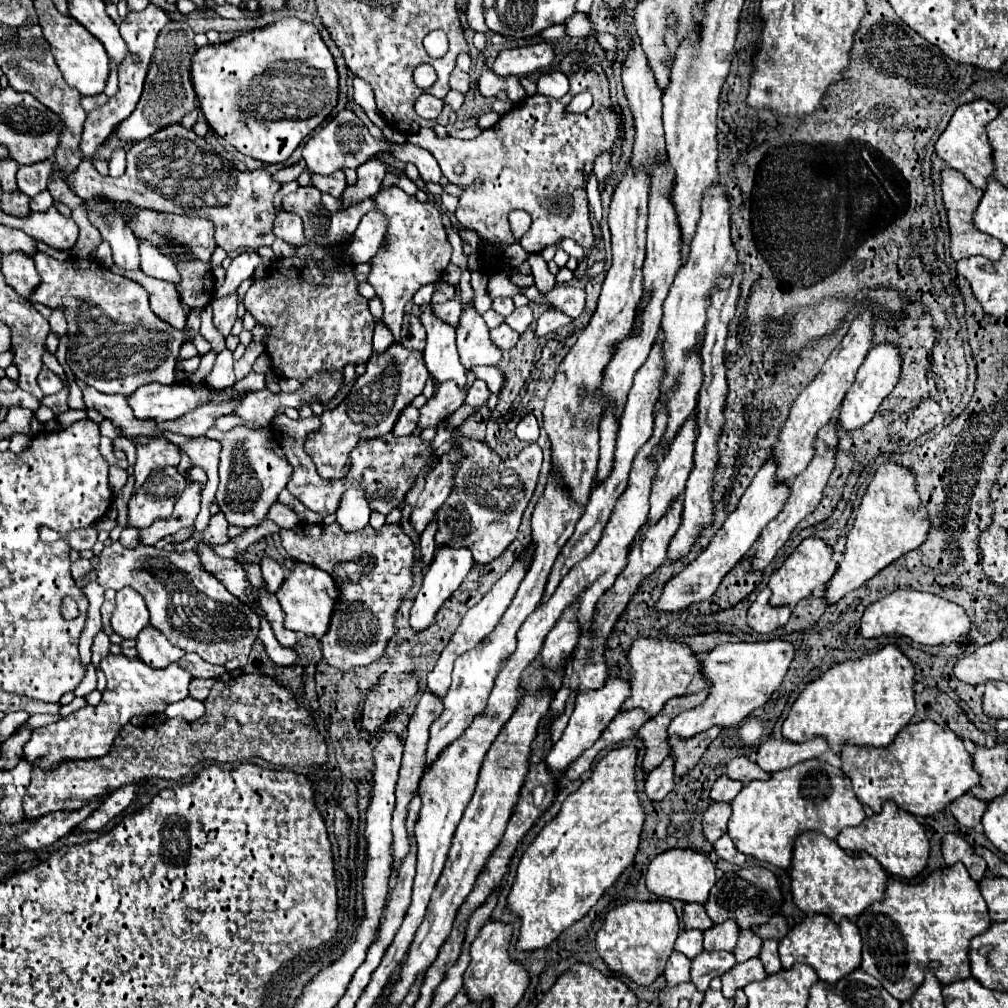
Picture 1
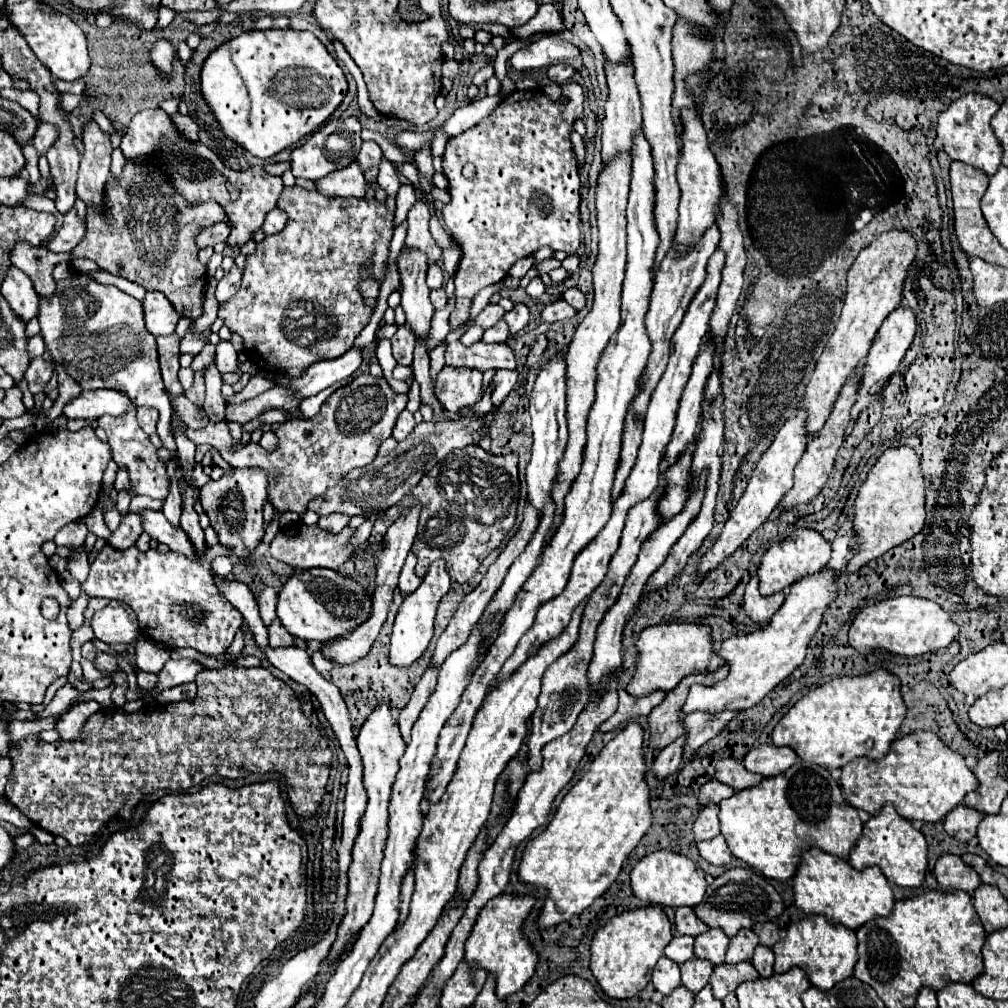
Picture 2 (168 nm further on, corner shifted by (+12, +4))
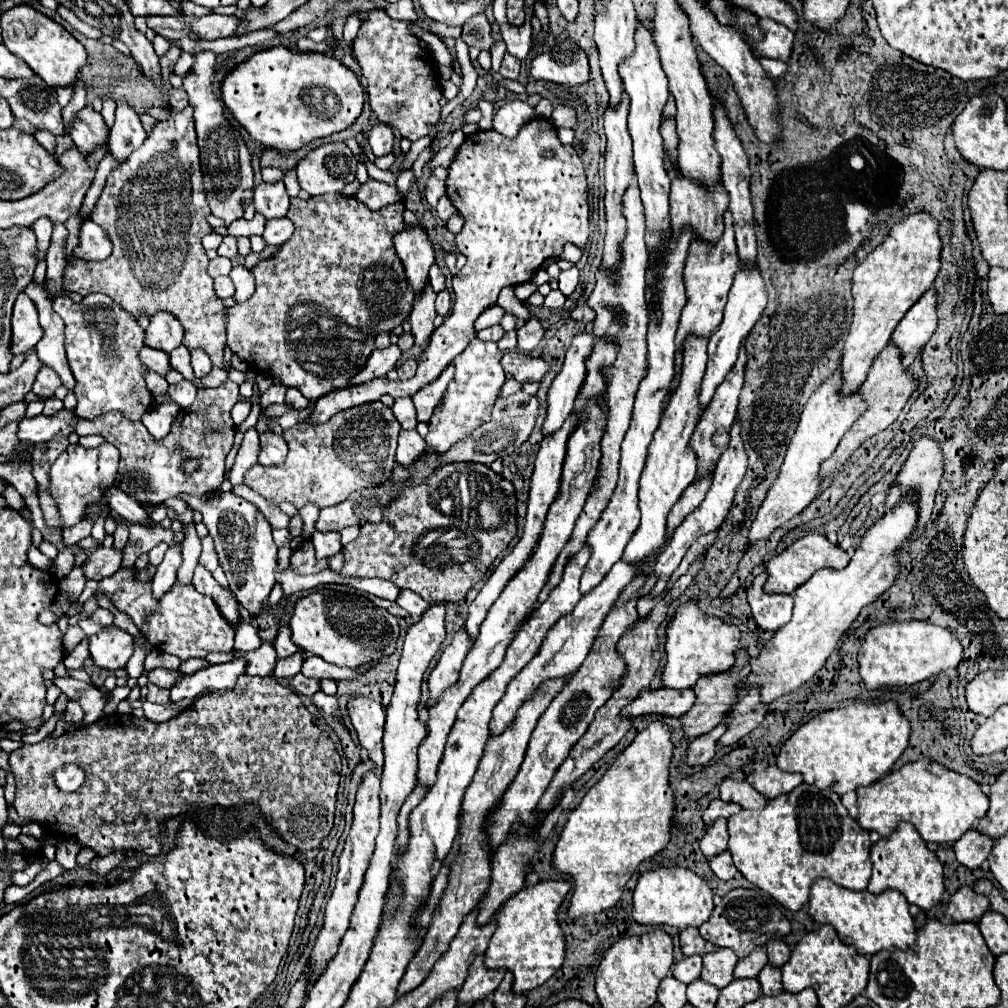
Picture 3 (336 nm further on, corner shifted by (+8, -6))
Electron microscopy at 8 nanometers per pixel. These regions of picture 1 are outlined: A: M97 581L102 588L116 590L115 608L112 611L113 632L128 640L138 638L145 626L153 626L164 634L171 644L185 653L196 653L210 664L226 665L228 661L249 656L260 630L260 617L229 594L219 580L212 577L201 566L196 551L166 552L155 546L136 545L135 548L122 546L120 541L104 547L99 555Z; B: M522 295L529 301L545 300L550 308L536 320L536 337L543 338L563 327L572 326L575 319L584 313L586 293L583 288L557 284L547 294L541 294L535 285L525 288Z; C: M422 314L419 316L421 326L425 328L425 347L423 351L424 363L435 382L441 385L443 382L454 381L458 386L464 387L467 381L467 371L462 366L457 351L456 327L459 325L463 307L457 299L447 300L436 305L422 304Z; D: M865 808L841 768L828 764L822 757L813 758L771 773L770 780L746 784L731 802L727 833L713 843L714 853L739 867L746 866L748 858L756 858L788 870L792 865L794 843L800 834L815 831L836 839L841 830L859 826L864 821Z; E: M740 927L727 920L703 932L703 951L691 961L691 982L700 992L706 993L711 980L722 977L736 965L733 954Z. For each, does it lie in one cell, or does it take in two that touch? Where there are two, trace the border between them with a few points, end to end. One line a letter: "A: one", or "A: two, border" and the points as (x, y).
A: two, border (116, 591), (130, 586), (142, 598), (147, 607), (149, 624)
B: two, border (550, 306), (563, 310), (573, 320)
C: two, border (432, 305), (432, 310), (437, 317), (455, 327)
D: two, border (727, 832), (734, 844), (748, 857)
E: two, border (703, 951), (724, 950), (732, 952)

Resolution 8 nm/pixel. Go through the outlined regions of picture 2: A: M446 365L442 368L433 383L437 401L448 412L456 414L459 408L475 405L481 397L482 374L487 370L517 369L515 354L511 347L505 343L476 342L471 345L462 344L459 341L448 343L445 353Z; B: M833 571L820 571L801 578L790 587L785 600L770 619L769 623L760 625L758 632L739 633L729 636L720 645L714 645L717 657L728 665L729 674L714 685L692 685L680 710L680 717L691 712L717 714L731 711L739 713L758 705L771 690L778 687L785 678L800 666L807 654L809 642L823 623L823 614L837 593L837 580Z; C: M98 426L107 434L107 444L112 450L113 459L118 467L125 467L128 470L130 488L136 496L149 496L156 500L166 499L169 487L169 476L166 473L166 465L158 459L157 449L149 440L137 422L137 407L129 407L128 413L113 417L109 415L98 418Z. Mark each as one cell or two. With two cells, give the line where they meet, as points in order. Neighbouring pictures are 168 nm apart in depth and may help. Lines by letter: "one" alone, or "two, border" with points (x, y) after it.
A: two, border (446, 365), (471, 367), (483, 372)
B: one
C: one

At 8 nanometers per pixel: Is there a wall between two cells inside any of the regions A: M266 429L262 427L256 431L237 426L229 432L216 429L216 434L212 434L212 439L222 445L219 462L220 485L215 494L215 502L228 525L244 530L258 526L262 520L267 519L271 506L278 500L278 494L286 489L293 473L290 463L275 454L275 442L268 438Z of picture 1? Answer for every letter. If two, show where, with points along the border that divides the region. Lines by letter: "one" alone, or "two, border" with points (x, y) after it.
A: one

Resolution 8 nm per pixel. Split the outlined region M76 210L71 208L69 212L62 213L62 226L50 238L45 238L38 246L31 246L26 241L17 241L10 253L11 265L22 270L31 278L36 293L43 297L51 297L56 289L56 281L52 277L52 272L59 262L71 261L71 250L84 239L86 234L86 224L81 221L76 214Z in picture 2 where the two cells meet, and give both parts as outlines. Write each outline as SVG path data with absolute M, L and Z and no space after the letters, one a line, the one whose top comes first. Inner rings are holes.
M71 208L69 212L62 213L62 226L50 238L45 238L40 246L55 253L71 253L86 234L86 224L81 221L76 214L76 210Z
M17 241L10 253L11 265L31 278L36 293L51 297L56 289L52 272L59 262L71 261L71 253L55 253L43 246L31 246L26 241Z

